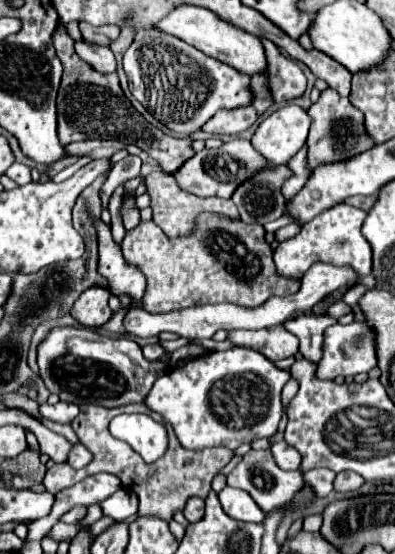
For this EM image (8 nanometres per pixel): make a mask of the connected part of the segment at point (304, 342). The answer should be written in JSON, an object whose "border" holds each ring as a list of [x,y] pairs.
{"border":[[[303,314],[297,318],[287,320],[283,326],[299,338],[299,352],[313,360],[319,362],[321,358],[321,344],[323,344],[323,330],[337,320],[331,316],[315,316],[315,314]]]}

